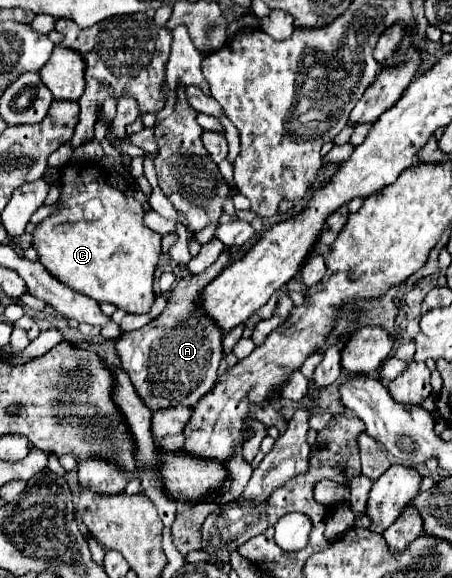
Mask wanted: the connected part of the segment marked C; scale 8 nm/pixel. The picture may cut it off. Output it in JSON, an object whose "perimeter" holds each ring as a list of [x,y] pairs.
{"perimeter":[[[88,160],[62,166],[58,210],[36,224],[32,246],[46,270],[72,290],[96,302],[112,302],[130,314],[146,314],[156,298],[152,282],[160,258],[160,236],[142,224],[144,208],[136,198],[110,186],[104,176],[86,182],[86,178],[96,176],[90,172],[104,170]]]}

